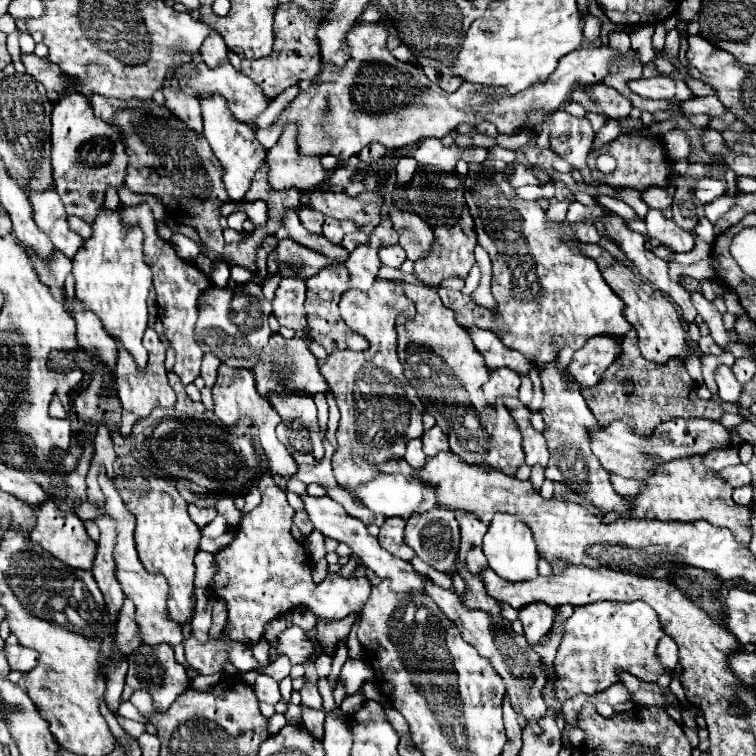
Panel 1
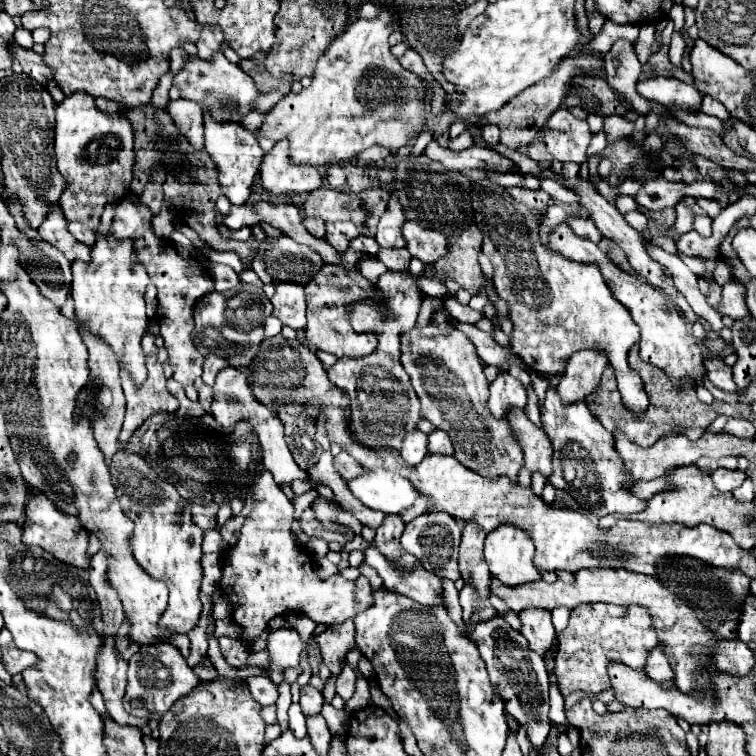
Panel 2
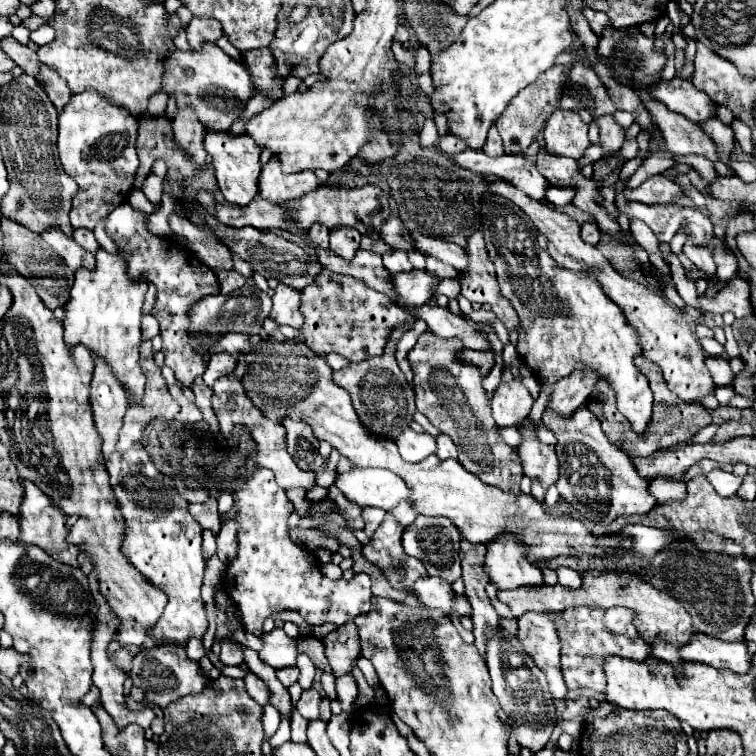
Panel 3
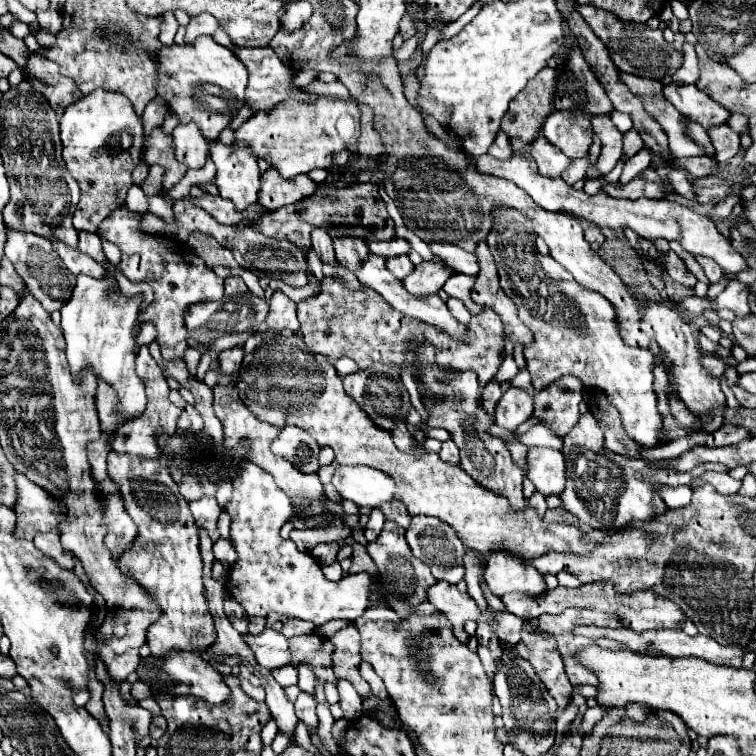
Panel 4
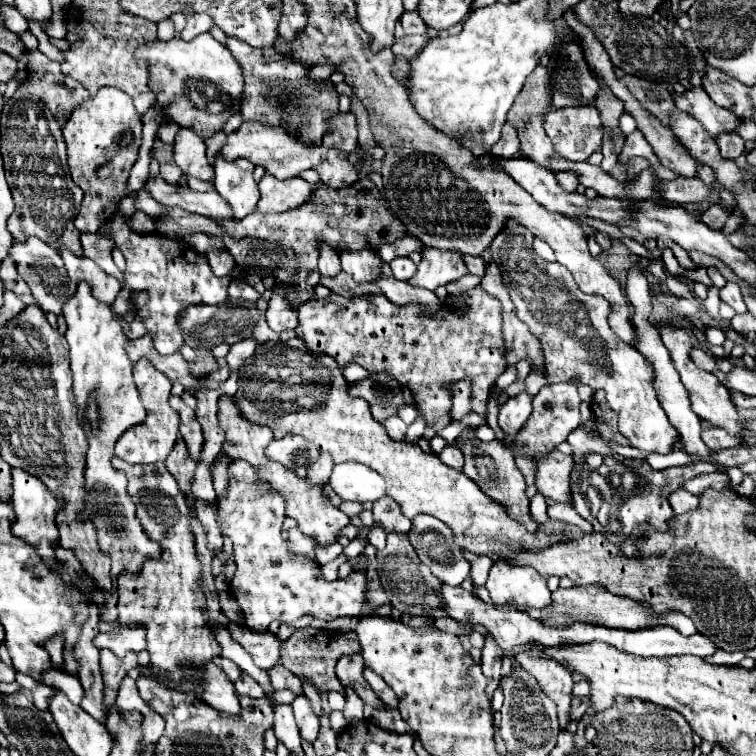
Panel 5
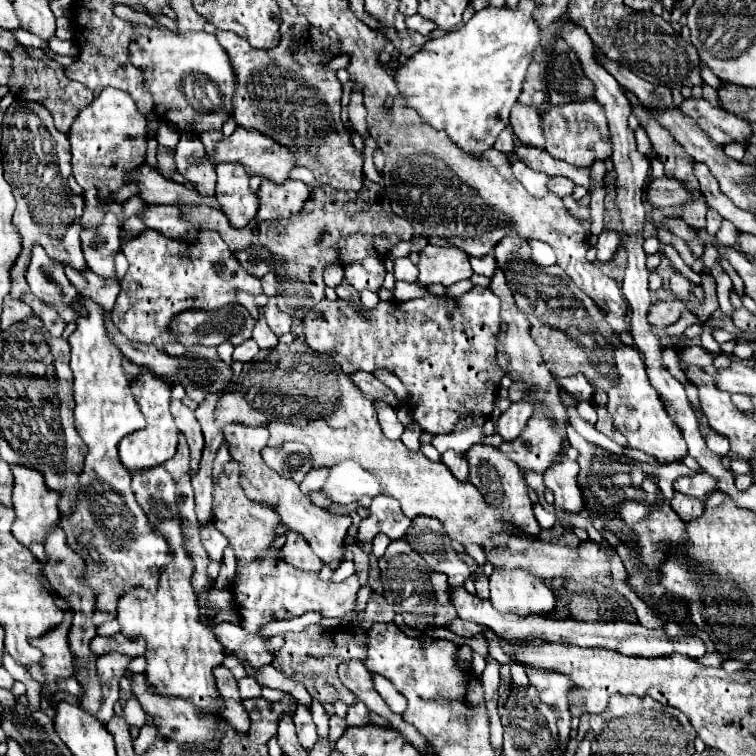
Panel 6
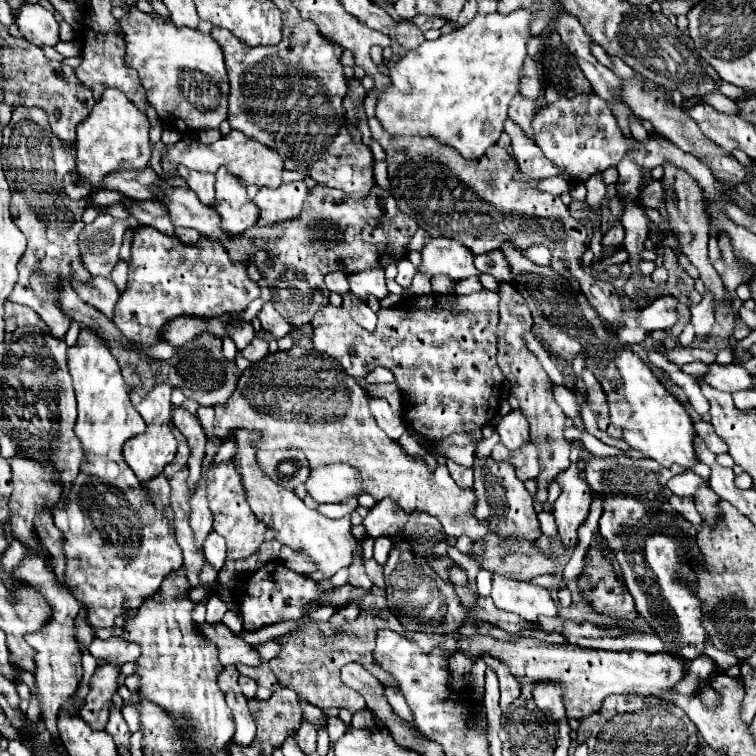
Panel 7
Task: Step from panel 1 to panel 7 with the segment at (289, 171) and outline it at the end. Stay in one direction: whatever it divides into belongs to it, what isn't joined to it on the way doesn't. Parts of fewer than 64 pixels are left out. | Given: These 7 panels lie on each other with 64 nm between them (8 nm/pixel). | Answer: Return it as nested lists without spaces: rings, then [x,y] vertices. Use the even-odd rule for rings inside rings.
[[[290,182],[282,184],[280,188],[260,188],[254,198],[254,204],[260,208],[258,224],[274,224],[280,220],[296,218],[302,210],[302,204],[308,196],[308,188],[304,182]]]

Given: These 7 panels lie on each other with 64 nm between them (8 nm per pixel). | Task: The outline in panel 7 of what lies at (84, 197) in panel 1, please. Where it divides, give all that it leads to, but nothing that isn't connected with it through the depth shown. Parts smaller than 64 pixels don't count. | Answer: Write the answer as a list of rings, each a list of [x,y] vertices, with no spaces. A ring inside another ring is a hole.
[[[108,88],[96,102],[86,120],[76,126],[76,172],[80,180],[92,186],[92,194],[102,190],[104,178],[114,170],[146,168],[150,160],[150,122],[126,96],[116,88]]]

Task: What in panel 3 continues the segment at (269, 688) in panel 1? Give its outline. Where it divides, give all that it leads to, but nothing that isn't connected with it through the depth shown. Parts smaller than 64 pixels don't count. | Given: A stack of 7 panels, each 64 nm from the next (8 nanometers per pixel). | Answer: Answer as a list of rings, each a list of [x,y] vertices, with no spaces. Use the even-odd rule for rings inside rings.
[[[248,672],[248,676],[244,678],[244,682],[246,682],[246,690],[248,690],[248,694],[260,704],[260,706],[266,706],[266,704],[270,704],[270,690],[268,690],[268,686],[256,676],[256,674],[252,674],[252,672]]]

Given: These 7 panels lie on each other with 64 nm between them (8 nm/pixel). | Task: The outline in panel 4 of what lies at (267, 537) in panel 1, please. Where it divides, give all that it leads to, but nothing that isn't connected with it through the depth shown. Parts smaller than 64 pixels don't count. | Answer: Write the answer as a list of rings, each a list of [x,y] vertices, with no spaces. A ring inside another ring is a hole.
[[[244,462],[242,474],[236,476],[232,484],[234,484],[234,492],[230,496],[230,502],[228,502],[226,510],[232,516],[230,538],[232,538],[232,544],[238,552],[238,560],[234,562],[234,566],[228,574],[226,590],[237,602],[244,606],[248,622],[250,622],[248,624],[250,634],[260,634],[264,630],[266,616],[272,614],[272,612],[286,614],[290,618],[308,620],[316,626],[320,626],[328,620],[348,620],[348,622],[352,622],[352,620],[356,620],[358,616],[362,616],[366,612],[368,602],[370,602],[370,586],[372,586],[370,574],[358,572],[358,574],[348,574],[338,582],[330,582],[322,574],[320,564],[316,562],[316,558],[312,554],[300,552],[290,538],[280,536],[280,528],[294,514],[294,508],[292,508],[290,498],[284,494],[284,490],[280,490],[276,486],[276,482],[272,480],[272,476],[268,472],[264,472],[262,468],[258,468],[252,462]]]

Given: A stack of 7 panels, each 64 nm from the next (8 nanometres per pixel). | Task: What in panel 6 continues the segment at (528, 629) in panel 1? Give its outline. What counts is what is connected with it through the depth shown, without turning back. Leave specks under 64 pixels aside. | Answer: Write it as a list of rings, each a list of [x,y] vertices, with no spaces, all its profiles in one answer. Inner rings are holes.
[[[524,666],[530,684],[540,692],[540,700],[550,704],[558,714],[558,732],[562,740],[570,738],[570,710],[568,710],[568,692],[570,678],[556,670],[542,670],[534,666]]]

